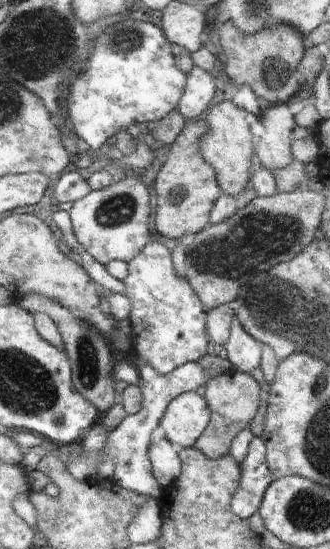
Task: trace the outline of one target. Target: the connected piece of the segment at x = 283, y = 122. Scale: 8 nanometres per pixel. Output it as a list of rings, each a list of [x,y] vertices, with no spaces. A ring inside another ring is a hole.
[[[289,103],[270,104],[268,109],[262,111],[262,115],[259,119],[265,130],[264,134],[260,137],[258,145],[258,149],[261,153],[259,161],[268,171],[274,173],[274,171],[286,167],[288,163],[293,161],[292,155],[290,155],[290,136],[295,129],[292,105]]]

